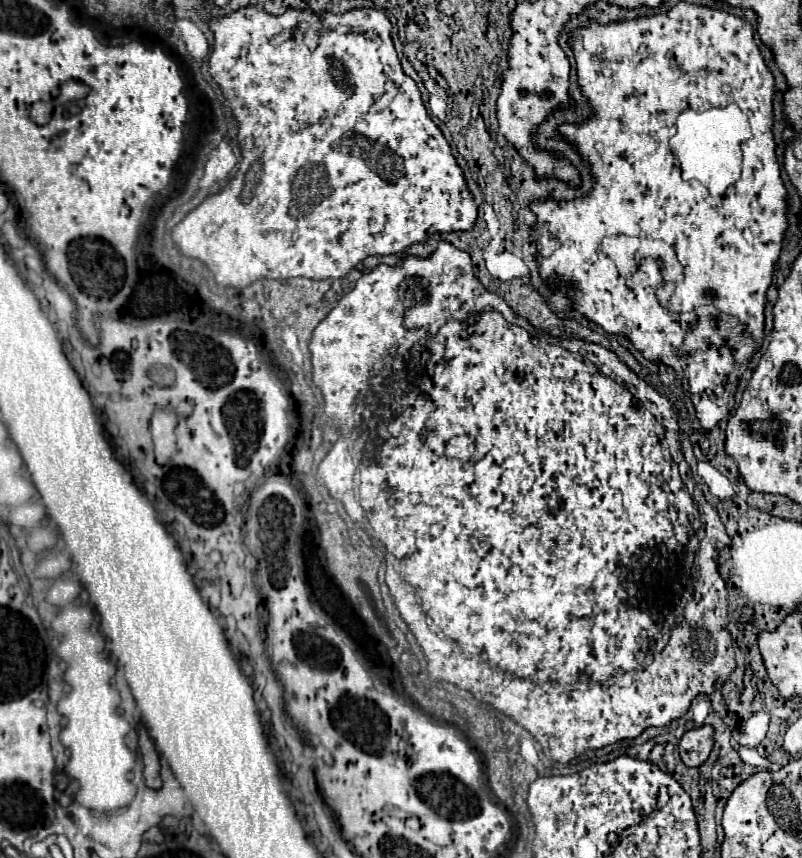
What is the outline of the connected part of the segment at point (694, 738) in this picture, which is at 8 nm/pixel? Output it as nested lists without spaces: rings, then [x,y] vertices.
[[[700,726],[700,728],[692,728],[688,730],[682,740],[680,740],[680,746],[678,746],[678,752],[680,752],[680,758],[686,766],[700,766],[710,750],[712,750],[712,726]]]

